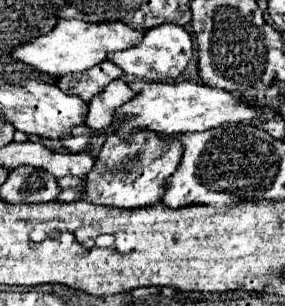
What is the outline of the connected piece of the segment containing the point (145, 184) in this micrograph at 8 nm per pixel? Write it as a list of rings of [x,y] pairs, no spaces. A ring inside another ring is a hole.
[[[135,130],[133,134],[121,140],[119,136],[113,134],[105,140],[97,158],[97,166],[87,176],[85,200],[117,208],[153,206],[161,200],[161,194],[165,194],[165,184],[173,174],[173,170],[177,170],[179,160],[181,160],[181,142],[177,142],[177,136],[153,134],[151,130]],[[133,156],[139,156],[139,162],[129,172],[117,168],[123,162],[131,160]]]

